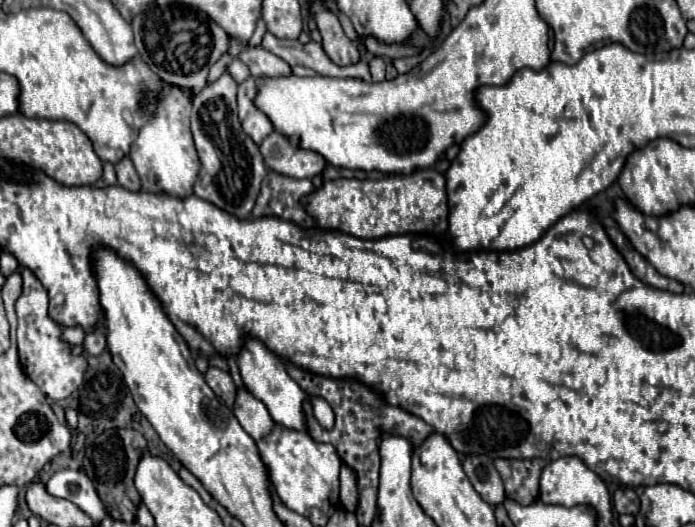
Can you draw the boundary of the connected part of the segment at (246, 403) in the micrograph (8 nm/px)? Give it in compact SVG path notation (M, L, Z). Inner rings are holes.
M238 389L234 401L234 415L252 439L260 439L274 427L274 421L262 401L258 401L250 391Z

